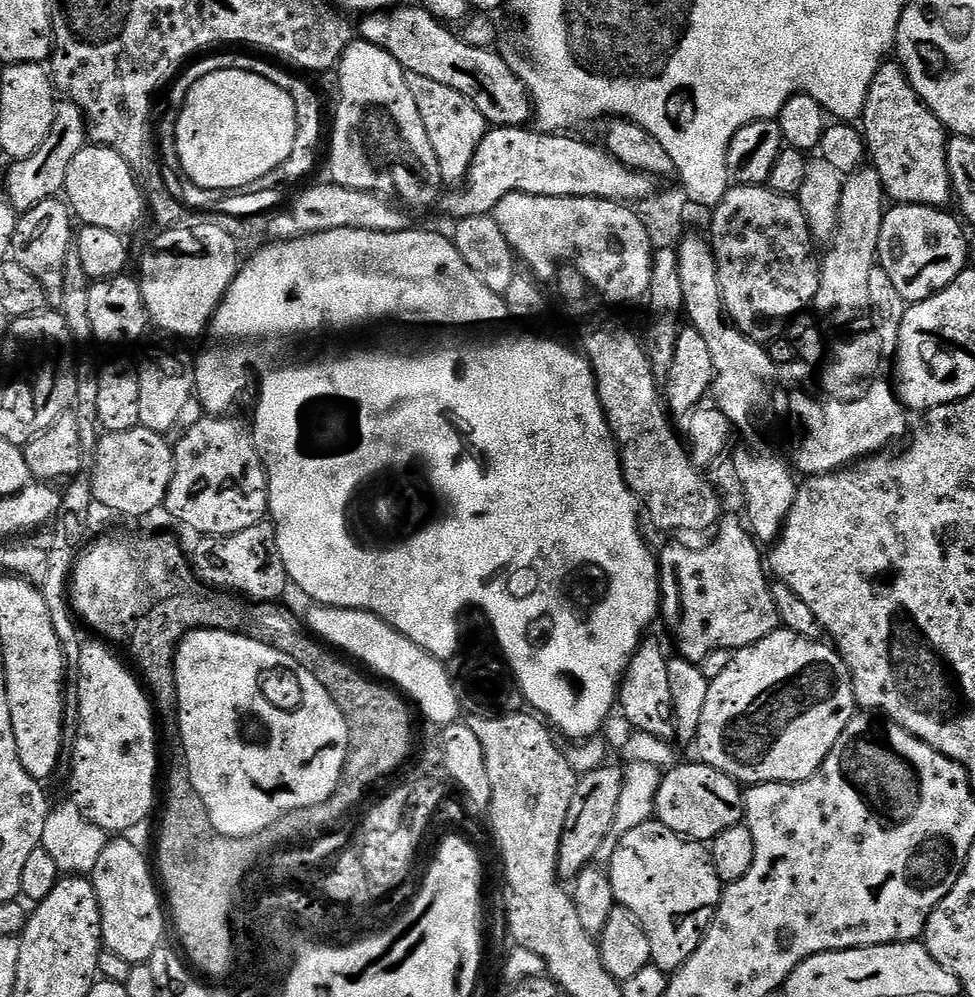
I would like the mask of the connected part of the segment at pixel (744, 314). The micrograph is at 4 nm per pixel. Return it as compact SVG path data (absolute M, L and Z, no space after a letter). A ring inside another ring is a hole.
M736 184L729 187L728 192L720 203L715 205L714 211L711 213L710 231L712 230L712 236L710 235L710 243L712 246L712 253L716 259L716 265L718 266L718 290L720 291L722 302L724 303L724 314L731 320L732 325L740 332L745 332L747 336L755 337L756 332L764 332L767 328L772 328L775 324L783 325L785 322L792 319L793 316L803 313L804 308L813 303L818 294L818 286L820 285L820 262L821 257L816 256L817 245L814 243L814 237L810 226L806 222L806 214L802 210L799 199L796 196L787 196L786 194L778 194L767 186L761 186L759 184Z

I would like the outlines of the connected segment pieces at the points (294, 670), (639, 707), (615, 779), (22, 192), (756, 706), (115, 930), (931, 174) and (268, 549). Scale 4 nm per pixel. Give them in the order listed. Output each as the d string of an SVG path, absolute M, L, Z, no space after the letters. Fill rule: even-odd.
M202 627L185 631L176 645L173 662L173 678L176 691L176 723L179 739L184 748L185 765L188 767L190 782L196 793L206 806L206 814L210 822L224 836L239 836L241 838L256 838L266 830L275 819L281 818L287 811L299 807L314 806L326 802L333 790L338 786L343 774L344 762L348 752L348 722L347 718L335 705L334 699L326 692L325 687L318 682L306 666L294 662L289 654L282 654L272 644L263 644L250 636L240 640L240 636L224 636L224 632L205 632Z
M644 638L628 657L627 667L623 669L618 683L618 712L624 715L624 720L629 724L630 729L654 735L665 742L671 741L676 736L676 720L672 713L669 689L668 661L666 655L664 656L664 648L658 641Z
M604 762L600 767L583 773L577 779L556 862L556 870L561 881L571 881L591 861L588 859L599 850L600 843L608 836L608 831L613 831L616 807L623 785L624 774L621 765L610 762Z
M61 99L56 106L50 134L46 134L42 146L38 146L38 150L24 160L15 161L11 165L12 169L9 170L8 177L4 180L5 186L8 187L6 195L17 213L26 212L29 208L38 206L38 202L55 197L63 189L66 182L66 170L74 154L78 154L78 150L85 147L85 144L84 113L73 100Z
M787 630L771 632L769 636L762 638L756 644L749 646L749 648L739 649L733 656L736 657L716 677L713 675L708 685L706 702L702 708L701 721L698 722L694 739L694 747L696 746L697 750L700 751L699 759L703 763L709 764L711 768L722 770L722 774L732 777L733 780L744 786L754 784L793 784L810 778L824 765L824 759L830 754L834 742L838 742L842 730L846 730L846 726L858 712L856 695L852 689L852 679L848 673L848 668L844 664L844 659L840 657L839 652L836 651L831 643L821 642L820 640L807 640Z
M112 838L98 855L90 879L100 907L100 939L107 951L118 954L130 966L143 965L165 939L166 908L153 865L128 838Z
M885 62L874 74L864 103L862 135L871 167L875 168L878 178L882 178L889 201L944 208L947 200L953 199L946 162L949 133L920 101L920 95L899 63Z
M261 522L229 536L201 535L197 540L200 541L190 548L190 559L205 585L239 594L252 602L279 601L280 595L290 588L288 571L278 554L276 528L271 522Z

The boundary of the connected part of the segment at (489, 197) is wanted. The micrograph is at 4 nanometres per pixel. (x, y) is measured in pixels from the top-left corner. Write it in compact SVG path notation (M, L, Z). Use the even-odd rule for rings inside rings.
M492 126L474 150L468 172L452 192L445 191L438 201L453 221L471 215L495 213L498 202L510 192L539 196L593 196L599 200L639 202L658 191L657 177L629 168L599 143L587 144L572 134L546 132L532 126L509 128Z

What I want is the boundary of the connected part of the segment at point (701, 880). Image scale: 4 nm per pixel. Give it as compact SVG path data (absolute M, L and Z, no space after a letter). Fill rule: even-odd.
M649 822L634 826L631 832L623 833L616 844L616 856L610 857L608 864L606 863L606 871L613 888L613 901L640 923L650 942L651 963L666 974L682 967L700 944L702 925L705 923L704 911L707 908L708 911L715 909L720 903L722 882L712 865L711 851L699 840L679 836L662 823Z

